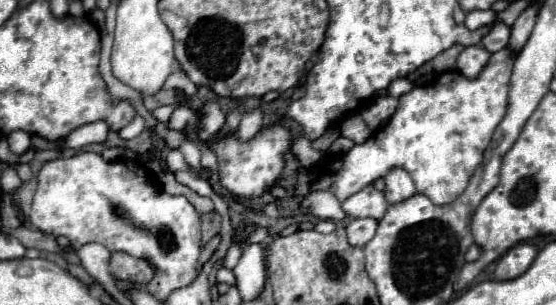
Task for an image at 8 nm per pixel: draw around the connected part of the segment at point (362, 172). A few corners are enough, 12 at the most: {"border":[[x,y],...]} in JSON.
{"border":[[517,52],[409,90],[367,142],[293,186],[343,202],[407,170],[453,202],[507,112]]}

